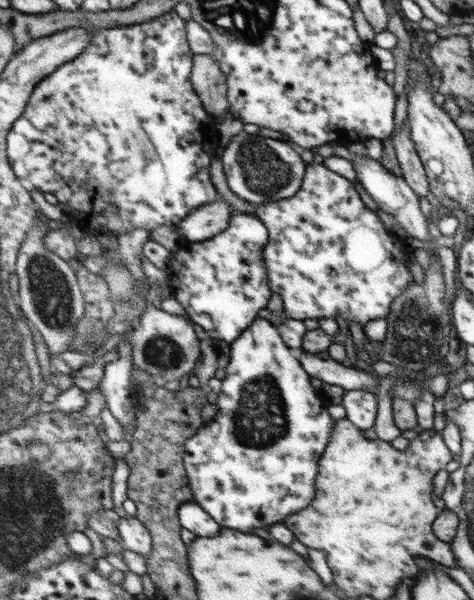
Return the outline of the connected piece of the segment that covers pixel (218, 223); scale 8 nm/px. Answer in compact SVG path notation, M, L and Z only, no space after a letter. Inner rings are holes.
M217 199L181 219L176 230L179 235L196 243L200 240L206 240L225 231L229 226L232 207L224 199Z

